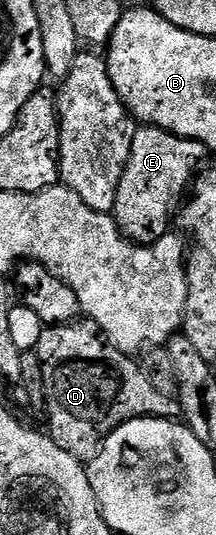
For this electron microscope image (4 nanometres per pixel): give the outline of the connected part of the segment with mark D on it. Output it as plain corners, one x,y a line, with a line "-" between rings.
91,320
49,325
42,330
34,351
41,361
43,405
48,406
47,433
70,456
95,458
104,439
123,422
135,418
180,418
179,401
156,391
143,365
111,346

